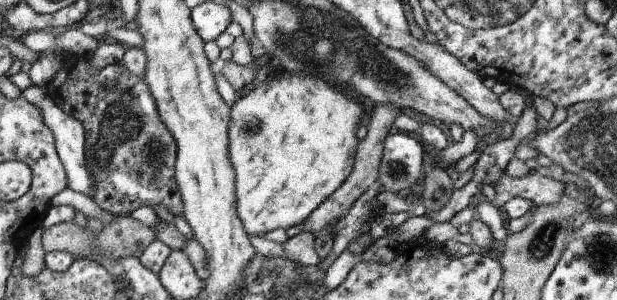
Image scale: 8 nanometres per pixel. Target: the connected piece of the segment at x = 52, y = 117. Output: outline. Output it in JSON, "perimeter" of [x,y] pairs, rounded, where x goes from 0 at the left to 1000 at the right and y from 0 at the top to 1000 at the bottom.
{"perimeter":[[[50,283],[47,293],[36,300],[34,320],[41,323],[44,340],[53,343],[62,357],[70,380],[75,417],[84,433],[92,473],[94,513],[107,557],[109,627],[115,627],[115,633],[122,633],[122,640],[144,650],[156,623],[152,620],[152,600],[146,583],[136,510],[141,497],[136,413],[120,387],[109,380],[97,353],[89,350],[89,340],[86,340],[73,293]]]}

